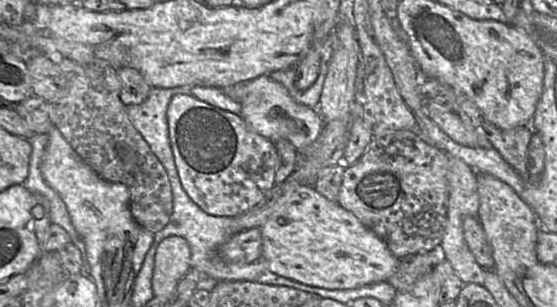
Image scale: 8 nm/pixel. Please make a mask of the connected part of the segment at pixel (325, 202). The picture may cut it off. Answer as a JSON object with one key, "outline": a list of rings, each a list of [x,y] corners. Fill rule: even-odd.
{"outline":[[[307,184],[287,192],[260,229],[260,258],[266,261],[268,268],[273,273],[306,285],[351,289],[387,282],[398,266],[399,258],[390,252],[381,238],[353,213]]]}

